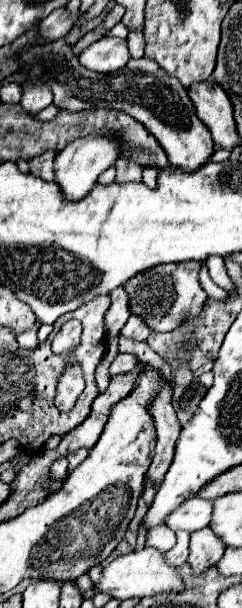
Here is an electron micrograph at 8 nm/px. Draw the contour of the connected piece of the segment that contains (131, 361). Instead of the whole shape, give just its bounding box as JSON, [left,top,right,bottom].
[109,354,141,377]

